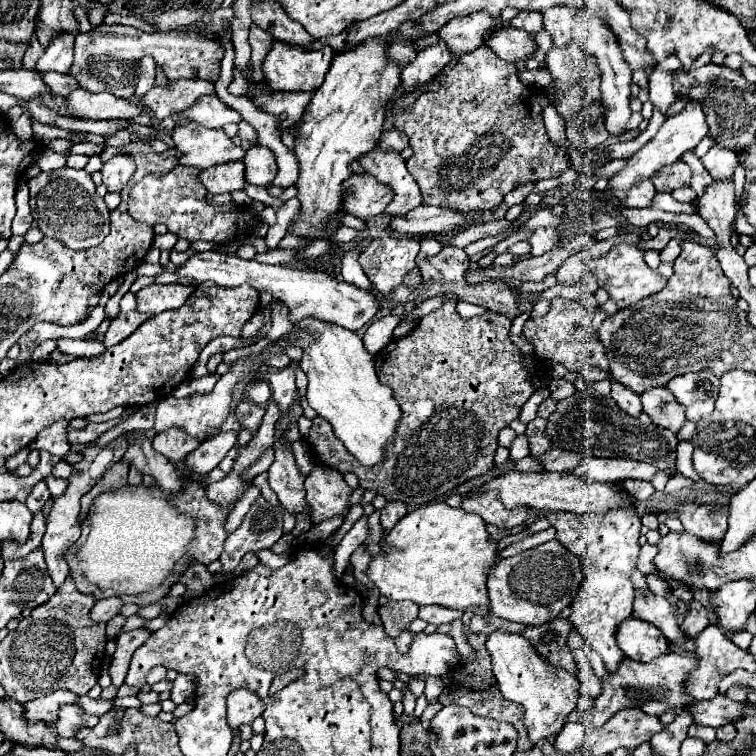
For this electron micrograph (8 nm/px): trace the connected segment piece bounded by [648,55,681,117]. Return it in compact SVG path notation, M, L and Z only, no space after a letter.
M669 55L667 59L660 62L655 71L649 76L649 101L653 103L653 107L657 107L665 117L669 107L677 101L675 93L673 93L673 71L677 71L681 67L679 57L677 55Z

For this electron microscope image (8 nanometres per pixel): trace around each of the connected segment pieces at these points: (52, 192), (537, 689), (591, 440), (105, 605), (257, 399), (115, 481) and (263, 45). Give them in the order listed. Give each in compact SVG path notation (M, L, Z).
M61 167L55 171L39 173L29 179L31 209L39 221L39 229L47 237L61 239L69 249L91 249L97 247L109 233L109 209L105 201L95 193L91 177L83 169Z
M493 631L487 635L487 651L493 659L493 675L499 683L499 689L505 699L521 703L525 707L523 723L529 731L529 737L533 743L541 739L553 739L567 715L575 709L575 703L579 699L579 677L573 673L567 673L565 669L553 667L543 655L535 651L535 647L519 633L509 631Z
M575 391L571 397L559 401L555 413L549 417L545 433L553 441L553 445L561 449L579 451L595 457L623 457L645 461L653 463L661 471L675 467L675 449L679 443L675 433L653 423L639 423L637 417L631 417L621 407L617 407L613 397L601 397L599 393L591 395Z
M115 595L111 599L101 599L93 605L91 609L91 619L93 621L109 621L113 619L115 615L119 615L121 607L123 607L123 599L115 599Z
M251 381L251 383L247 385L247 395L249 395L249 399L251 399L253 403L263 405L263 403L269 401L271 391L269 391L269 385L267 385L267 383L263 383L263 381L261 381L261 383Z
M119 461L119 463L115 463L115 465L101 477L101 481L81 499L79 523L83 523L83 519L87 517L89 507L91 507L91 503L93 503L93 499L95 499L97 495L101 495L103 491L117 491L117 489L121 489L123 485L127 485L127 471L129 471L129 465L127 465L125 461Z
M257 23L251 25L249 43L251 43L251 49L253 49L253 53L251 53L251 63L255 65L255 75L253 75L255 83L265 81L265 79L263 79L263 73L261 73L261 69L259 69L259 65L261 65L261 49L269 49L269 47L271 47L271 45L269 45L271 41L273 41L273 35L271 35L271 33L267 33L265 29L261 29Z

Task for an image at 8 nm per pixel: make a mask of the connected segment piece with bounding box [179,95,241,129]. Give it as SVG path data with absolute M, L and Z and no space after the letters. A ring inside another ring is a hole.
M207 95L207 97L201 97L199 103L189 107L187 111L179 113L179 119L187 119L187 121L195 121L205 127L219 129L225 123L239 123L241 113L225 105L217 95Z

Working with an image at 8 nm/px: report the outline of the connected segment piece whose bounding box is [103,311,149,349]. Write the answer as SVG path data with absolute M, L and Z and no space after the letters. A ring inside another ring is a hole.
M131 311L127 315L117 315L111 325L109 325L109 331L105 333L105 339L103 339L103 345L109 349L109 347L115 347L117 343L121 343L123 339L127 339L145 319L149 319L147 315L139 313L139 311Z

